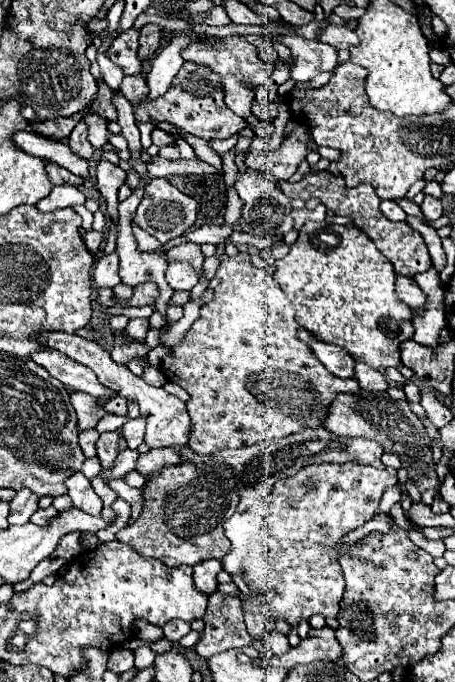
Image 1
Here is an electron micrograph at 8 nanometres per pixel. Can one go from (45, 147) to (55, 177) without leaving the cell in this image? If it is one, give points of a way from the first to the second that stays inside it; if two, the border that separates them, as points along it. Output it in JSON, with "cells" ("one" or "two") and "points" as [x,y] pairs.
{"cells":"two","points":[[46,162],[50,161],[59,164],[62,168],[66,168],[72,174],[85,180]]}

